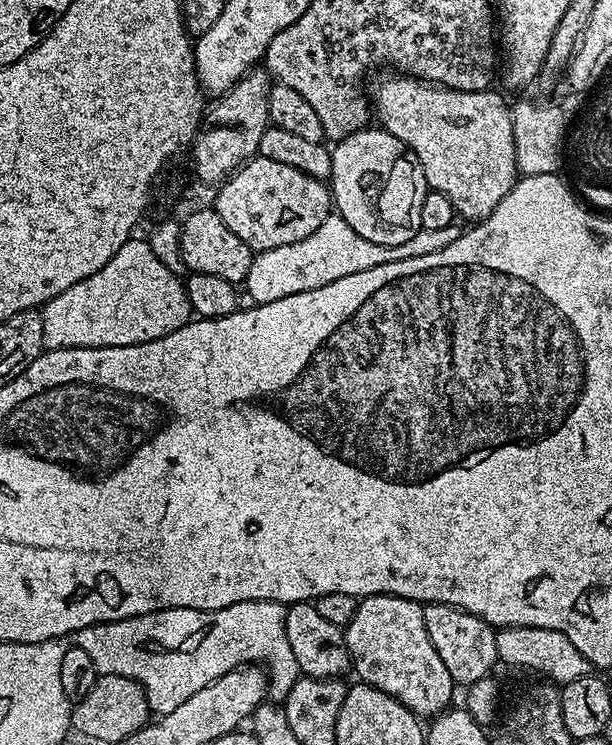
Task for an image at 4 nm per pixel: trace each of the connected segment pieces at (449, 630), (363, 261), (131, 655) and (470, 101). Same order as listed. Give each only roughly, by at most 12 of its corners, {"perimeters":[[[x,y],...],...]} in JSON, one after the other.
{"perimeters":[[[449,604],[424,625],[453,685],[497,667],[497,629]],[[339,214],[255,253],[253,305],[318,290],[397,259]],[[285,605],[163,608],[86,626],[99,675],[157,717],[249,662],[283,702],[302,675]],[[392,74],[379,127],[457,217],[517,182],[509,105]]]}

